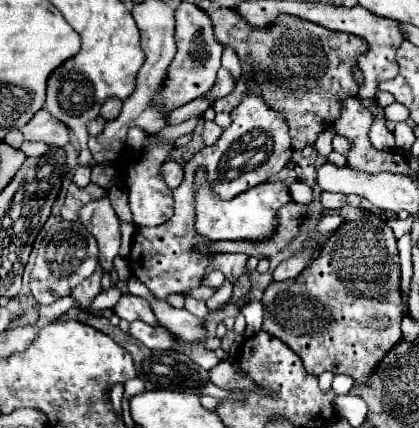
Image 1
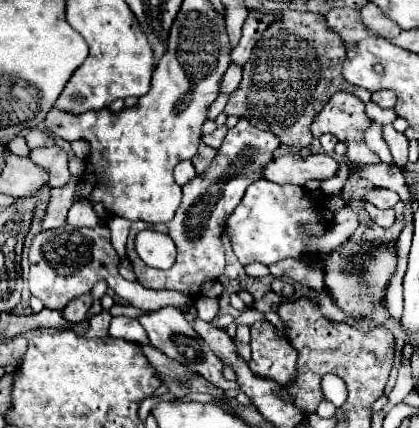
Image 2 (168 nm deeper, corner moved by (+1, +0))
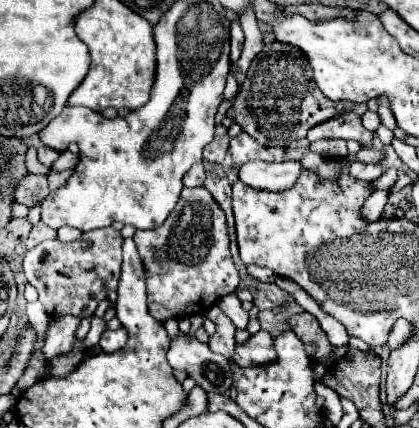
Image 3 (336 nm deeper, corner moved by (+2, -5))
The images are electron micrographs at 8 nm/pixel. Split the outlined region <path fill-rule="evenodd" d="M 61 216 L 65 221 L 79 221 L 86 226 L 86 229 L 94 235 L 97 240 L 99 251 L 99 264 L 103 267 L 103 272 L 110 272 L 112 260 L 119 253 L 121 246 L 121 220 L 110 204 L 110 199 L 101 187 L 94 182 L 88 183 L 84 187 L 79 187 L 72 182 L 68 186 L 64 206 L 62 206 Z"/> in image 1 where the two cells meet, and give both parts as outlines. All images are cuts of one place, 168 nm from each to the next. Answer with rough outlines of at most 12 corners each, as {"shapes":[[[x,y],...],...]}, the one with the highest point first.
{"shapes":[[[94,182],[68,186],[61,216],[79,221],[80,208],[106,191]],[[107,193],[80,208],[96,238],[99,264],[110,272],[121,246],[121,220]]]}

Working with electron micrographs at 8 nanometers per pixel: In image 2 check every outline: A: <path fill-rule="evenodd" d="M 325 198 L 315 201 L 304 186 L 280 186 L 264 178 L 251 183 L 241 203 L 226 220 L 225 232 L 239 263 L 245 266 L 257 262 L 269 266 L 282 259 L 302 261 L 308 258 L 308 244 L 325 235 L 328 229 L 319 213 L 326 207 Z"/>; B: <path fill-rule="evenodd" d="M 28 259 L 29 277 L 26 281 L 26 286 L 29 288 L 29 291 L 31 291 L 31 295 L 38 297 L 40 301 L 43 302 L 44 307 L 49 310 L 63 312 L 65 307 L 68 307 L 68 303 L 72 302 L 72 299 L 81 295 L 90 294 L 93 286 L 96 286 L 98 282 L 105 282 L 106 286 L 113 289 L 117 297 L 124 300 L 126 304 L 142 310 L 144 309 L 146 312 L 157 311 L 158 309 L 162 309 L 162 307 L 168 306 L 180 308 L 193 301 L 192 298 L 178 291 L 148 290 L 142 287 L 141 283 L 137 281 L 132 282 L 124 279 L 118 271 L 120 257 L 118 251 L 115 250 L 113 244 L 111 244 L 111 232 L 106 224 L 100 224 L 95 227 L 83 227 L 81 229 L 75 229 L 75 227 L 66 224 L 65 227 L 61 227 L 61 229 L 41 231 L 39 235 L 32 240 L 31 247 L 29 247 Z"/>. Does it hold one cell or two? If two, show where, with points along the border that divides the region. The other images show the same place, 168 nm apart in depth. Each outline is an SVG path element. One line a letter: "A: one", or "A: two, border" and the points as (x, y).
A: one
B: one

